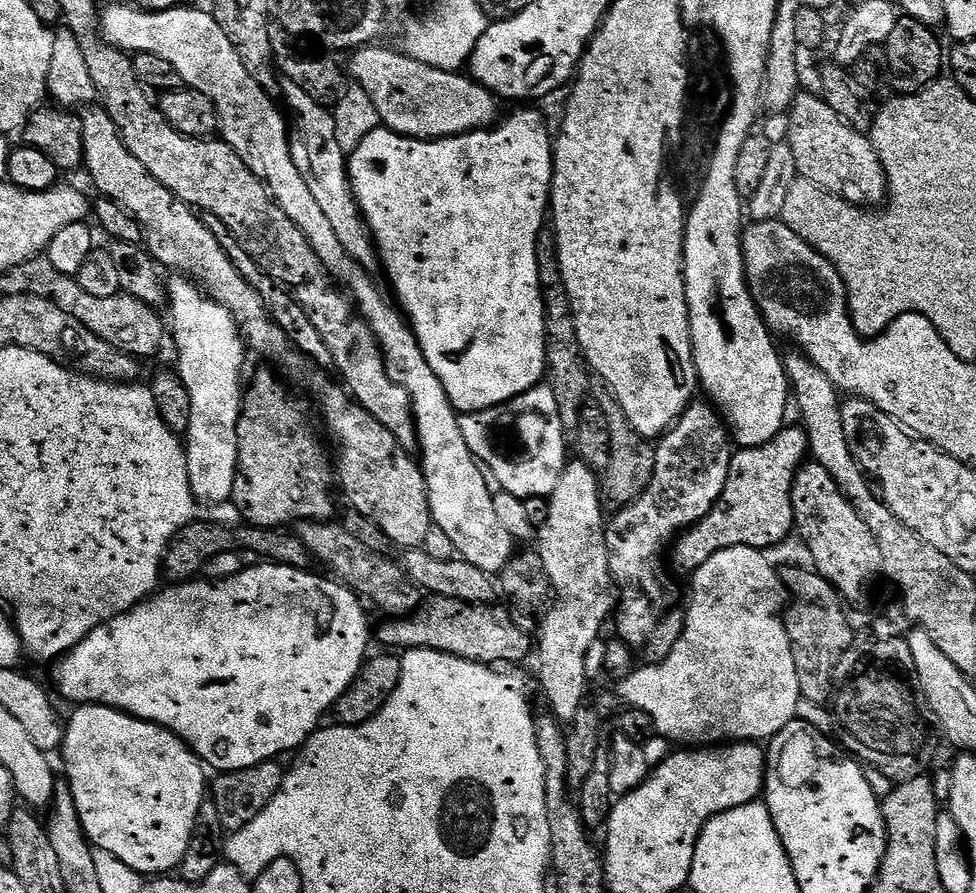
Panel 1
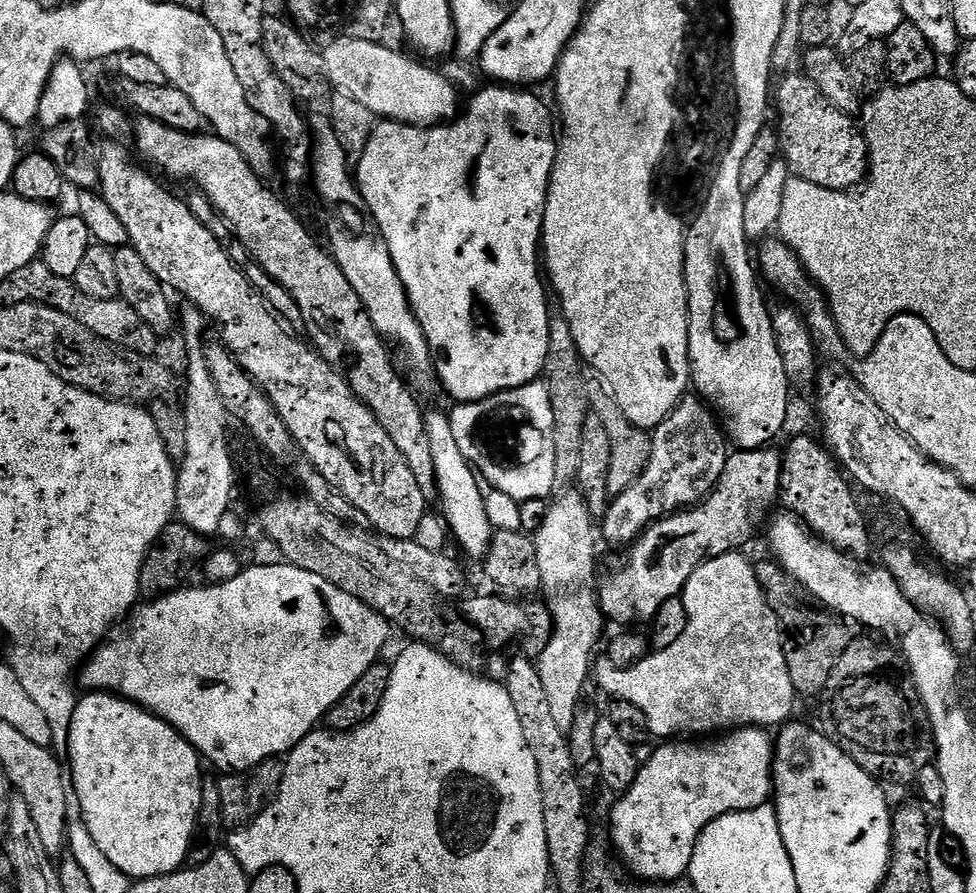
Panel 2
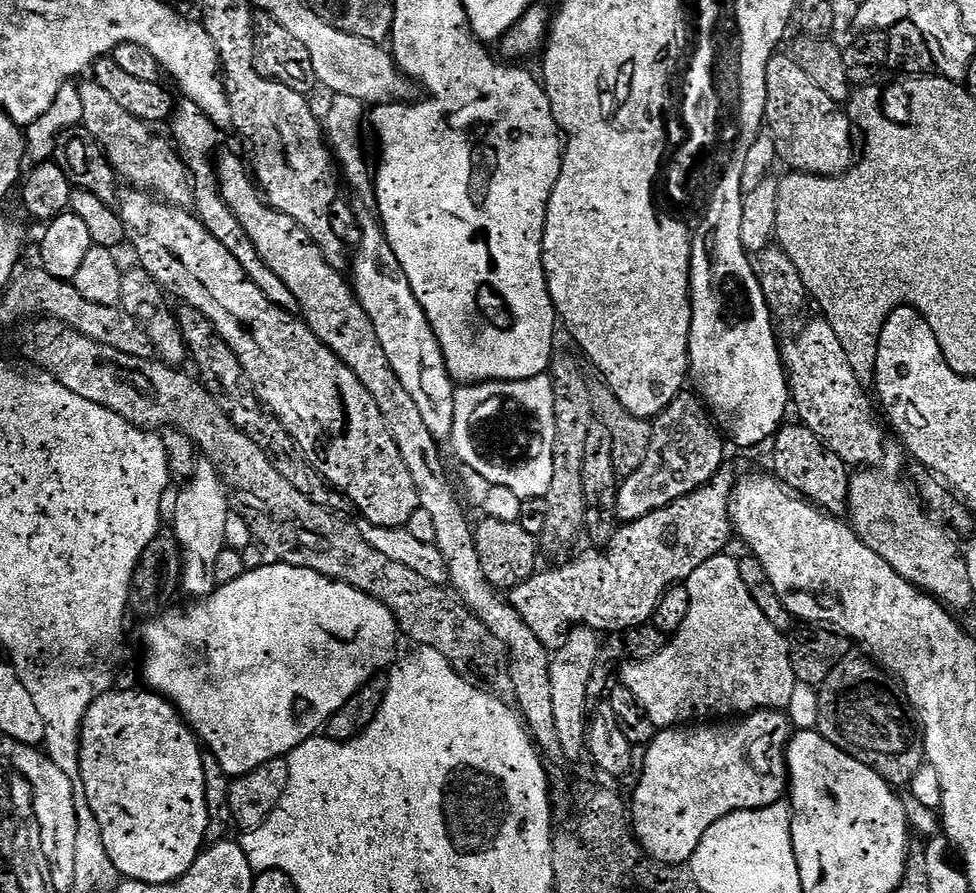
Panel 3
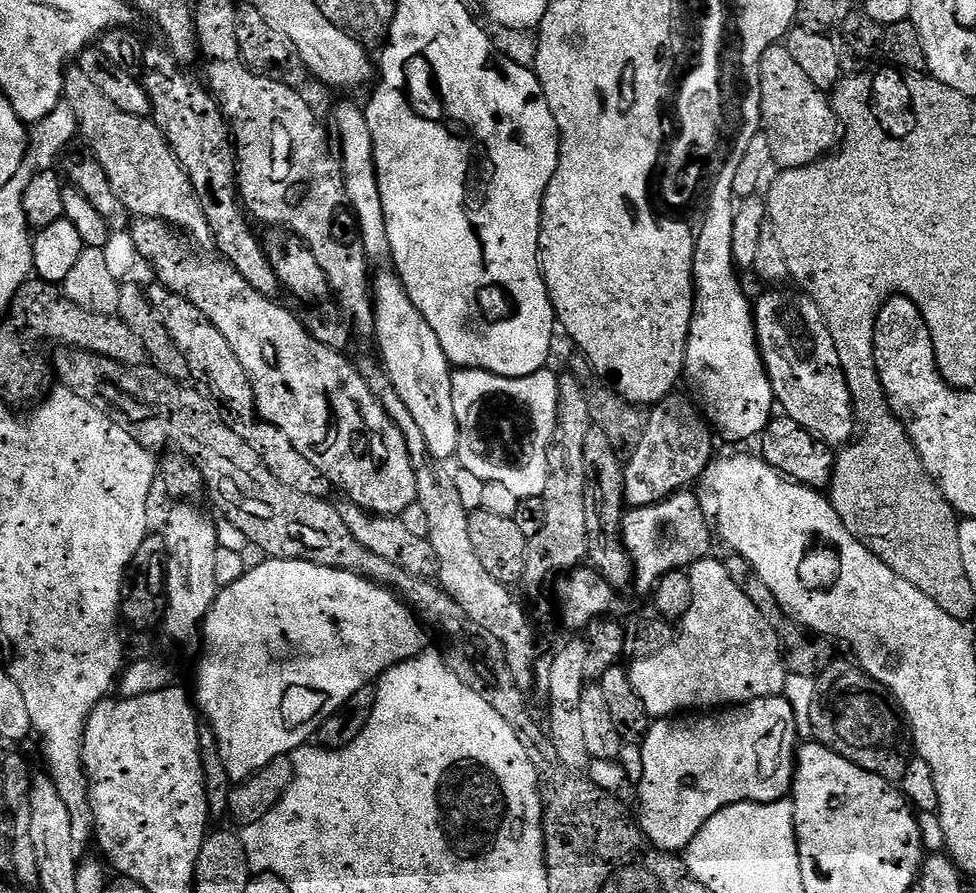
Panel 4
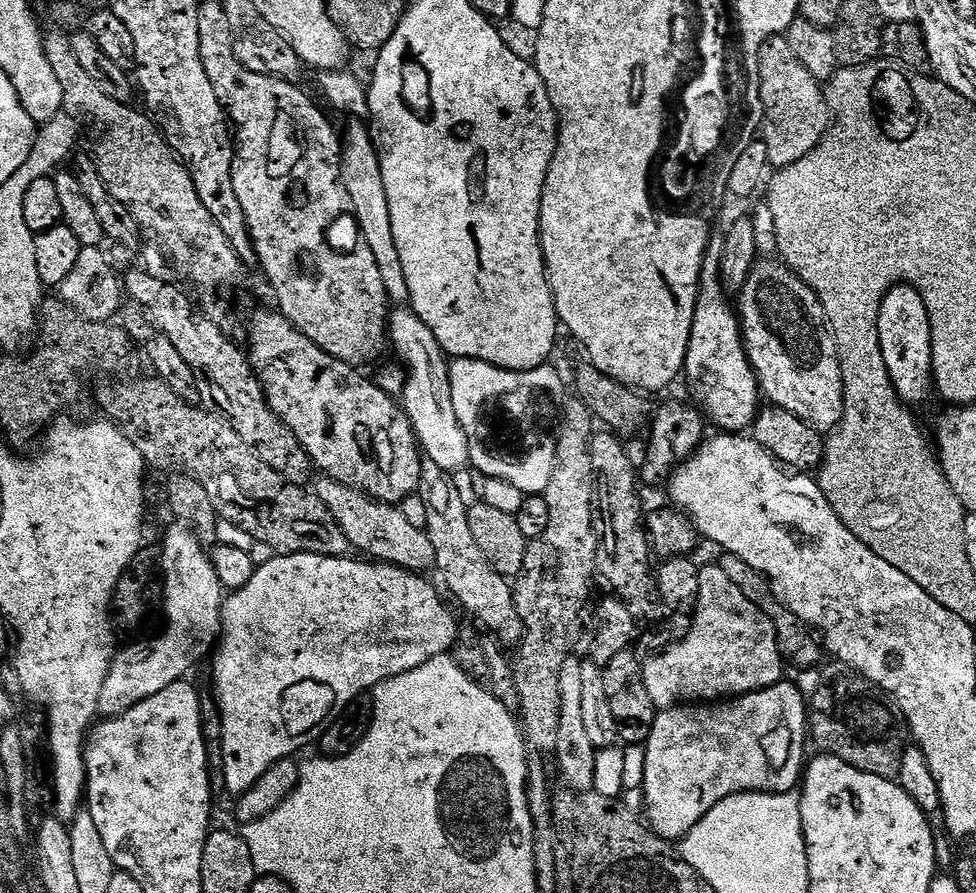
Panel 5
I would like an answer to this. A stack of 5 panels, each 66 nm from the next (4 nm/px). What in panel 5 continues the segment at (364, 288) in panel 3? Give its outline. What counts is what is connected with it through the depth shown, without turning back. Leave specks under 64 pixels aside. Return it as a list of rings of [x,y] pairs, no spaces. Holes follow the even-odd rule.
[[[400,306],[389,315],[388,339],[391,347],[396,347],[395,359],[406,373],[402,407],[416,431],[416,443],[427,463],[432,463],[444,472],[456,472],[464,467],[467,469],[470,464],[468,443],[458,422],[458,414],[454,414],[454,398],[448,373],[450,360],[441,350],[438,338],[434,338],[430,326],[426,326],[426,322],[422,322],[422,318],[418,318],[411,307]]]

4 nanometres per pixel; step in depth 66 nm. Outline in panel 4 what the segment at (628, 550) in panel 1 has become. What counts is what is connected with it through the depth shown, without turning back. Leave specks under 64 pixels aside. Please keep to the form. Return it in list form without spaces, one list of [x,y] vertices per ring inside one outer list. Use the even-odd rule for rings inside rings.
[[[680,395],[667,396],[665,400],[661,400],[648,412],[646,434],[642,436],[642,442],[638,444],[636,449],[631,451],[632,461],[629,459],[624,469],[624,503],[629,509],[661,504],[668,496],[672,496],[681,490],[691,489],[693,487],[691,484],[696,479],[697,483],[707,473],[709,464],[713,463],[713,429],[703,411],[687,395],[685,395],[686,397]]]

